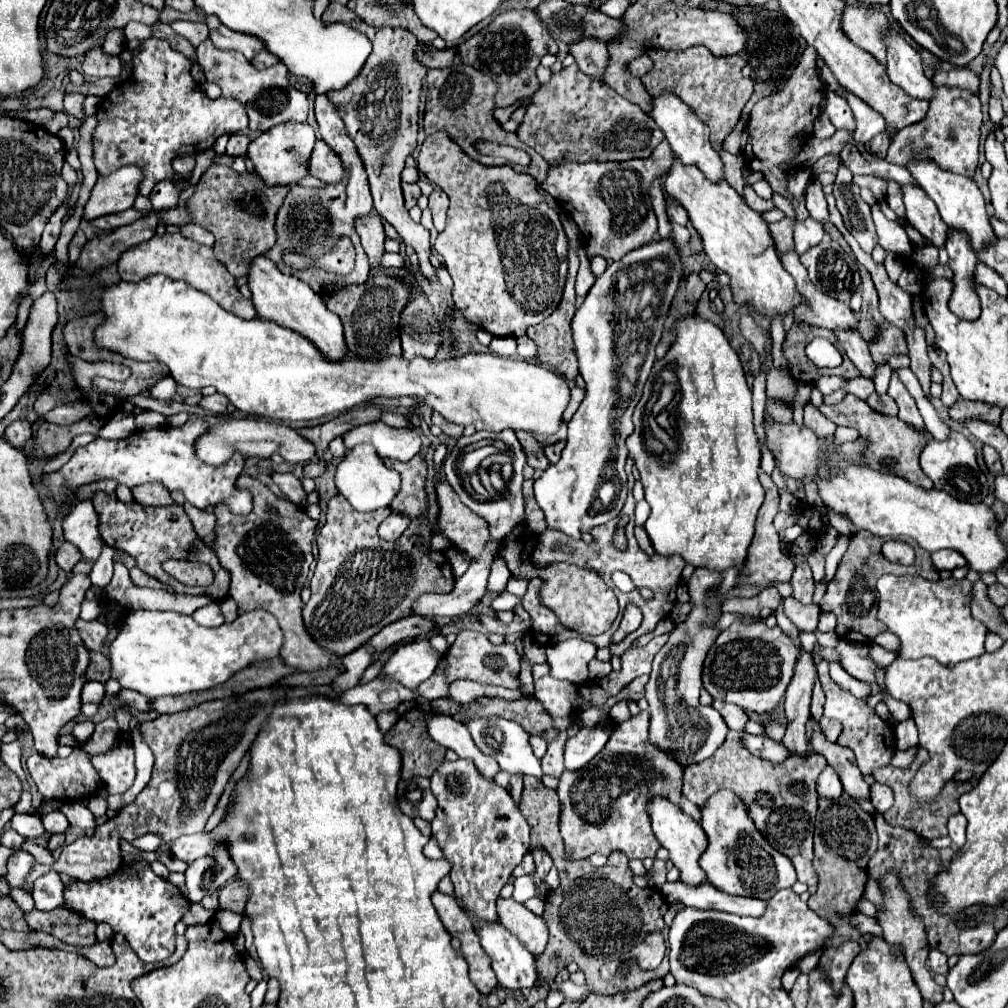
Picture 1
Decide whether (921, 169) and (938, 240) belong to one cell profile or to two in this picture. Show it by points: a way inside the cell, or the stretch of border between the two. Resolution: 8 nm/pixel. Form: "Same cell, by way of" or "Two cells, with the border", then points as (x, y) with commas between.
Two cells, with the border (918, 186), (923, 188), (925, 193), (936, 203), (942, 220), (950, 228)

